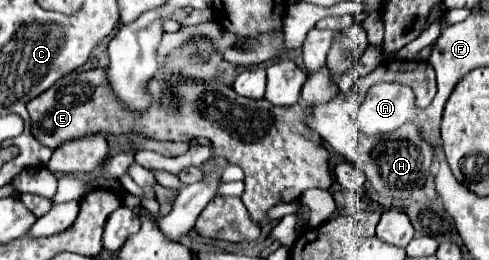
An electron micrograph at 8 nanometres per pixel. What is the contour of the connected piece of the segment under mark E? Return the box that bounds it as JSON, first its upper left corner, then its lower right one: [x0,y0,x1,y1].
[29,67,333,223]

